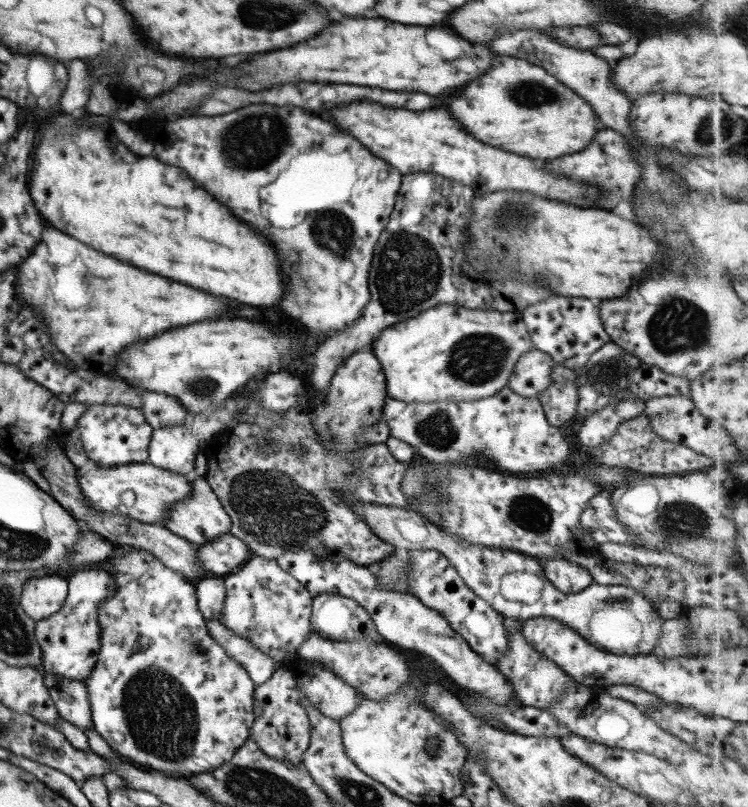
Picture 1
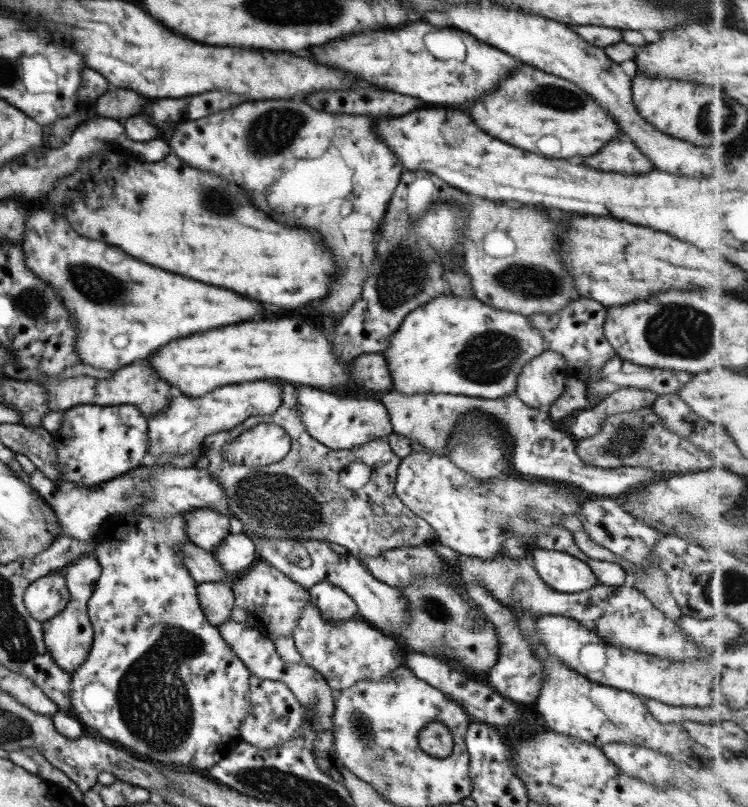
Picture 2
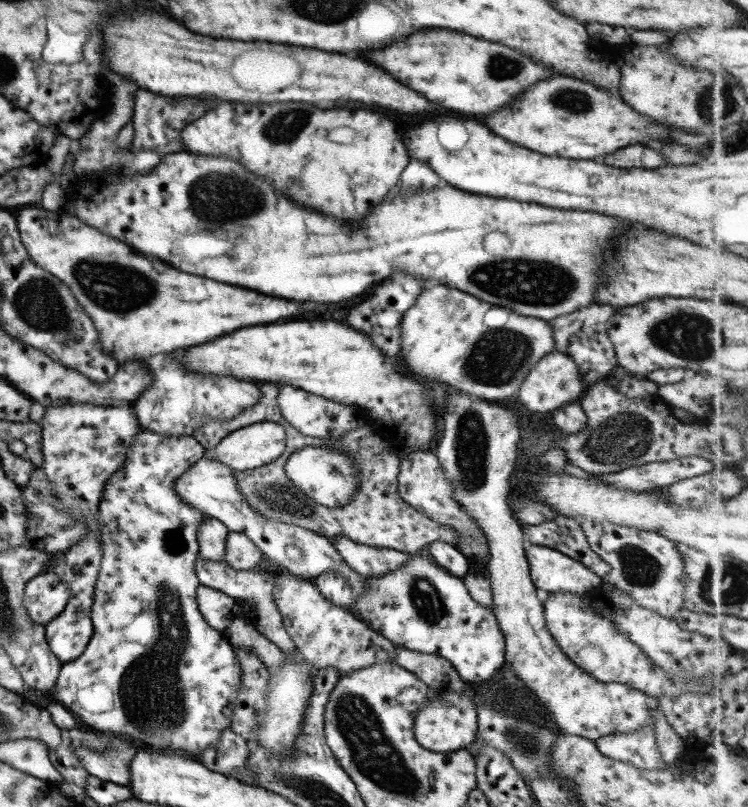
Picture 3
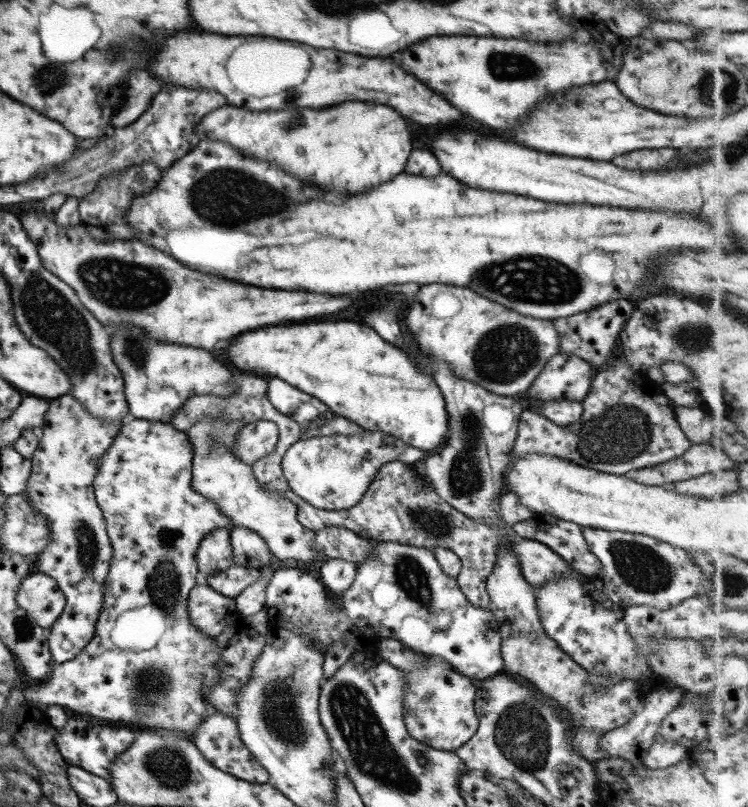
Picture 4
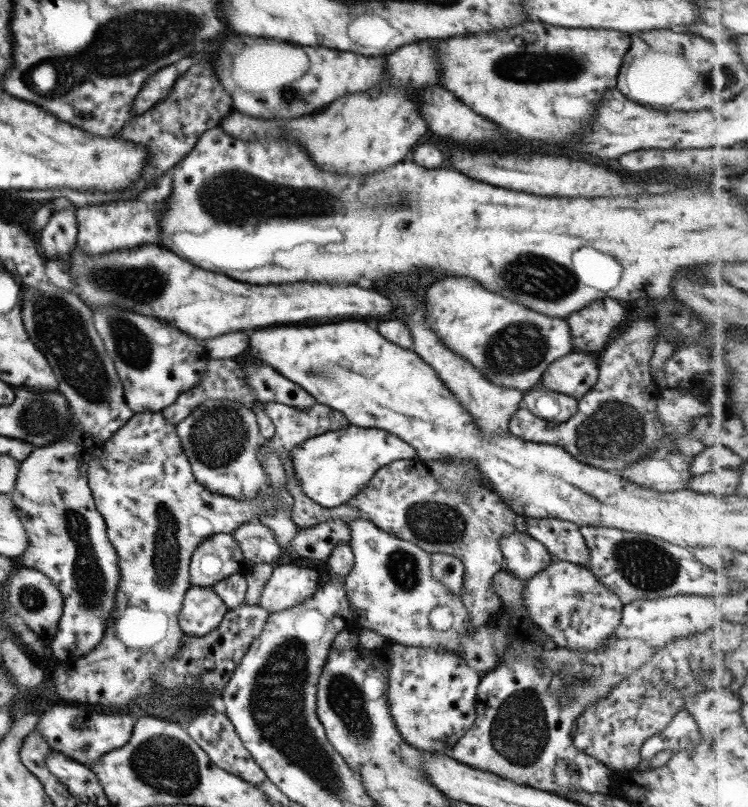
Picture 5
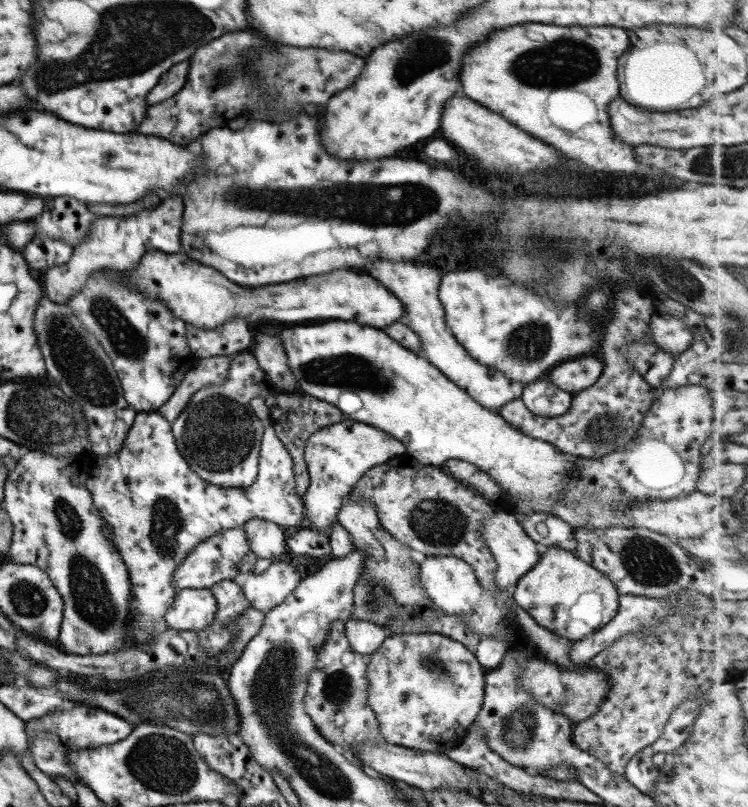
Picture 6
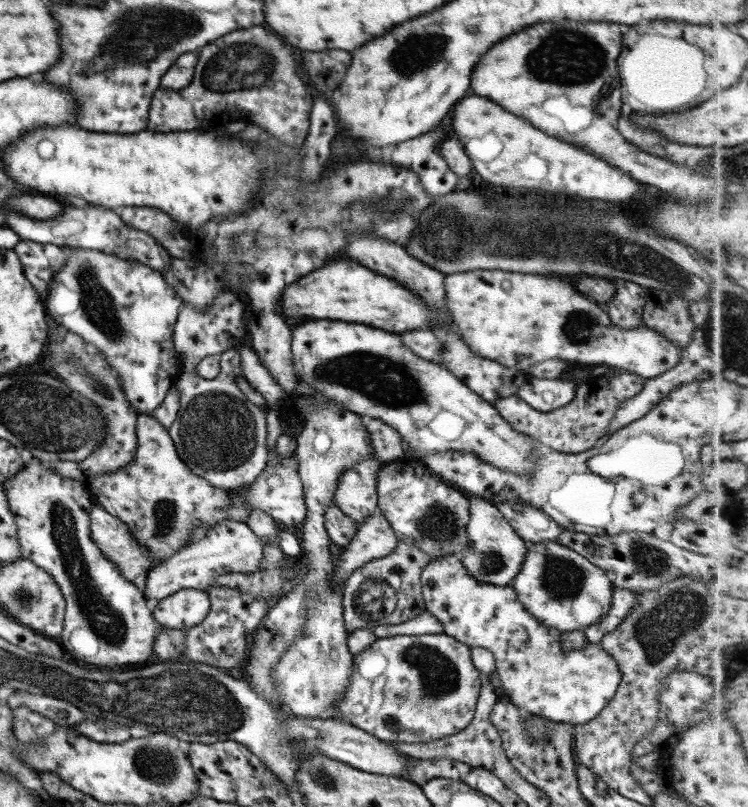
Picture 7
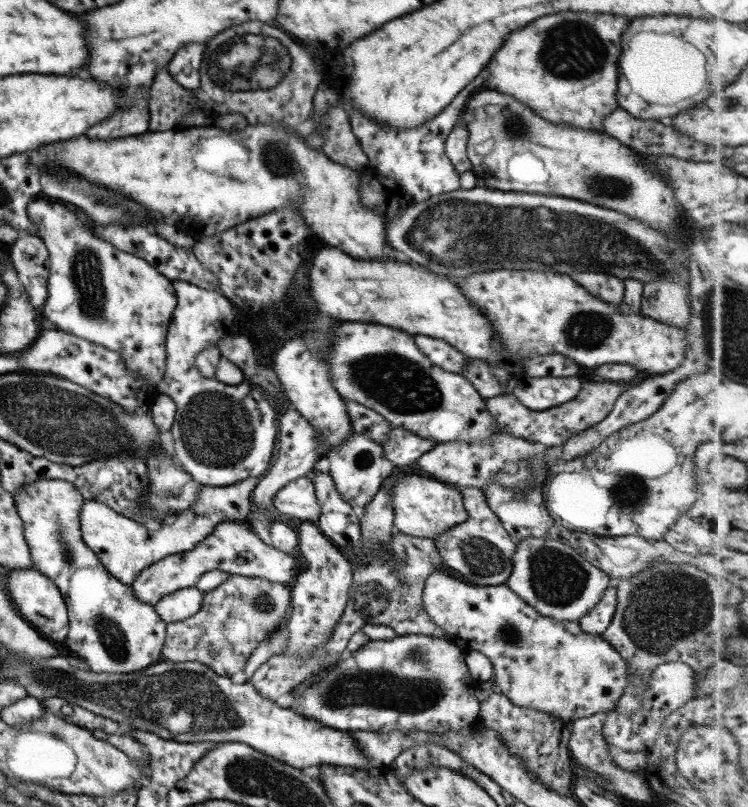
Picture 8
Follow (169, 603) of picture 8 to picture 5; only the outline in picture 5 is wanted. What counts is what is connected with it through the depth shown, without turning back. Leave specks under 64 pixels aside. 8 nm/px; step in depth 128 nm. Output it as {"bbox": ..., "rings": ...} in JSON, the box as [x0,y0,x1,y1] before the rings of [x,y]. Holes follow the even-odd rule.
{"bbox":[178,587,228,636],"rings":[[[189,587],[184,594],[178,625],[187,636],[205,636],[217,628],[228,608],[211,587]]]}

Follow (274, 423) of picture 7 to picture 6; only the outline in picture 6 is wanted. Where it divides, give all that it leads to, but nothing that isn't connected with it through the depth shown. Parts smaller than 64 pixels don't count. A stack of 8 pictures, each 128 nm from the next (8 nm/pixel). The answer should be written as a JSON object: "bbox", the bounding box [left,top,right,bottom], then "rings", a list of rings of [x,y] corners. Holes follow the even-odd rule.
{"bbox":[85,412,304,650],"rings":[[[138,412],[129,427],[129,432],[127,436],[122,440],[120,449],[114,453],[108,455],[97,455],[92,459],[91,465],[91,474],[87,476],[85,480],[86,488],[89,491],[92,503],[95,505],[95,508],[98,508],[99,516],[104,520],[104,523],[108,525],[108,530],[112,532],[112,544],[116,548],[116,551],[119,553],[127,573],[129,573],[129,586],[130,586],[130,597],[129,604],[130,609],[128,610],[128,630],[130,630],[131,640],[133,643],[123,643],[120,650],[125,650],[127,648],[133,648],[134,644],[147,644],[152,639],[152,636],[156,636],[160,632],[168,629],[168,624],[165,622],[163,615],[165,611],[172,605],[173,599],[175,598],[178,588],[172,583],[171,576],[178,564],[181,564],[181,561],[191,552],[191,549],[202,540],[213,536],[215,533],[221,530],[227,530],[229,528],[237,528],[242,526],[244,522],[247,522],[251,519],[261,519],[272,522],[273,524],[279,526],[297,526],[304,524],[302,518],[304,513],[304,504],[301,501],[301,497],[296,495],[294,489],[294,472],[293,472],[293,463],[290,454],[285,450],[284,445],[277,440],[275,437],[275,431],[273,427],[269,424],[264,427],[263,435],[260,441],[260,447],[258,450],[258,473],[253,484],[250,484],[248,487],[239,488],[239,489],[230,489],[230,488],[221,488],[212,484],[207,483],[202,478],[199,478],[192,469],[189,468],[189,465],[181,458],[181,453],[177,450],[177,445],[175,445],[175,440],[171,434],[170,422],[165,420],[159,413],[153,412]]]}

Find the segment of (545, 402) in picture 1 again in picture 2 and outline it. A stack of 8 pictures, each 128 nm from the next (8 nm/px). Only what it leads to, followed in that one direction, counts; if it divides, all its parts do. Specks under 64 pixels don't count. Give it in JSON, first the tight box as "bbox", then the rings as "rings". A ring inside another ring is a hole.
{"bbox":[548,377,595,420],"rings":[[[565,377],[563,392],[553,401],[548,408],[548,417],[555,420],[563,420],[575,411],[591,408],[595,401],[586,398],[586,386],[580,380],[573,377]]]}

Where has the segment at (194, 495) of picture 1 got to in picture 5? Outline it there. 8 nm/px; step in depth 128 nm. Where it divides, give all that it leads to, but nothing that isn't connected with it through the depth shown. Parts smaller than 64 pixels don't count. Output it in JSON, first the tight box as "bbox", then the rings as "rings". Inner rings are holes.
{"bbox":[188,533,244,587],"rings":[[[230,533],[203,539],[193,551],[188,566],[191,587],[212,587],[219,580],[238,573],[244,556]]]}

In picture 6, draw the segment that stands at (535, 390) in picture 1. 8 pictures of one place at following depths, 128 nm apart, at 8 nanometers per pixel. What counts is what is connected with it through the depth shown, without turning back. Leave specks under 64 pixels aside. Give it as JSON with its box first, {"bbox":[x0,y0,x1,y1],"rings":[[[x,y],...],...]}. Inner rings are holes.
{"bbox":[546,356,602,394],"rings":[[[583,356],[555,365],[546,374],[546,379],[557,388],[573,394],[591,386],[602,370],[600,358]]]}

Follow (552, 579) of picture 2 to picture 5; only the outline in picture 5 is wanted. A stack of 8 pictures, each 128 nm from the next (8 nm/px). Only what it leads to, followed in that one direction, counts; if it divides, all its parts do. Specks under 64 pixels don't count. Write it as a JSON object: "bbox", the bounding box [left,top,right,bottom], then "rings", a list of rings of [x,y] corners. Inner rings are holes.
{"bbox":[498,530,553,582],"rings":[[[515,530],[502,536],[498,543],[505,572],[525,582],[545,570],[553,557],[540,542]]]}

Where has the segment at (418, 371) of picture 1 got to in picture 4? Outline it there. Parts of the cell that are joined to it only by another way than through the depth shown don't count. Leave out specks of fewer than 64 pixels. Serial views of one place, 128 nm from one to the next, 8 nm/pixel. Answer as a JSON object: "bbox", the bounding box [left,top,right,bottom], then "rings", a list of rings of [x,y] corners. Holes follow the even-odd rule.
{"bbox":[405,283,559,396],"rings":[[[439,283],[420,286],[405,316],[405,326],[425,357],[443,361],[451,368],[453,377],[468,380],[499,396],[513,396],[527,390],[545,362],[558,353],[559,335],[551,321],[518,314],[461,286]]]}

